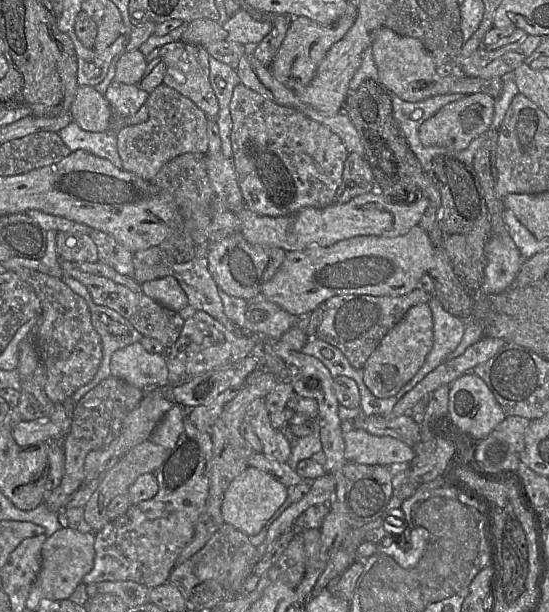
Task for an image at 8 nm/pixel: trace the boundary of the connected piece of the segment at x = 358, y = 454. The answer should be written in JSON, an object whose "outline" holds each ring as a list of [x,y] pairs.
{"outline":[[[348,428],[343,433],[347,462],[365,465],[410,463],[415,449],[390,436],[377,436],[363,429]]]}

